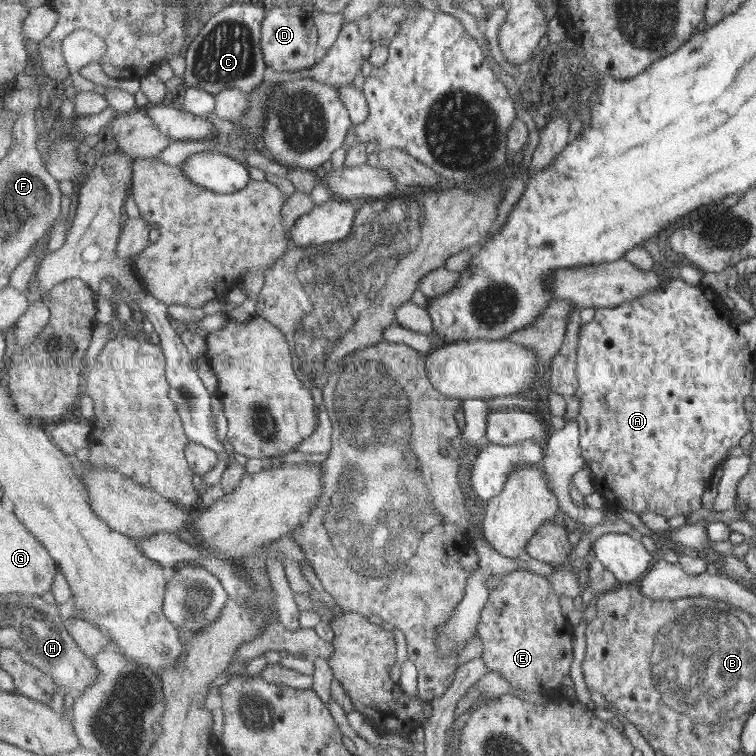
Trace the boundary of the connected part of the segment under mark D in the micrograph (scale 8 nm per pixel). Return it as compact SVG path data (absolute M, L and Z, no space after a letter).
M277 6L262 23L262 50L267 67L276 72L298 74L313 68L320 59L319 34L313 16L298 7Z

